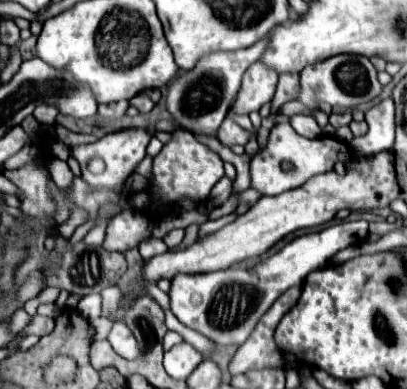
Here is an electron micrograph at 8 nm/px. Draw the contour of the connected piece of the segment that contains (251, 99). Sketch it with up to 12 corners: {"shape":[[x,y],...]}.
{"shape":[[260,61],[244,73],[234,113],[272,101],[278,75]]}

